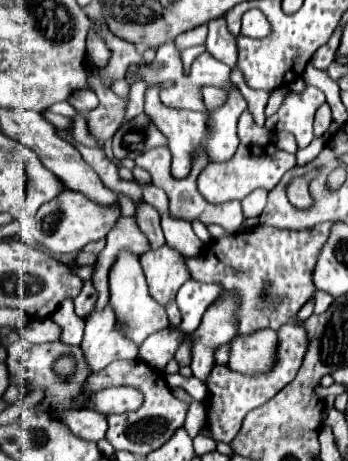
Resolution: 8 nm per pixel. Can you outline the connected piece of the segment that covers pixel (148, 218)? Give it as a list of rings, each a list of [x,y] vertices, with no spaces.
[[[146,202],[140,204],[140,230],[144,230],[144,234],[152,242],[152,250],[156,246],[164,246],[166,240],[164,240],[164,232],[160,226],[160,214],[156,212],[156,208],[152,208]]]

